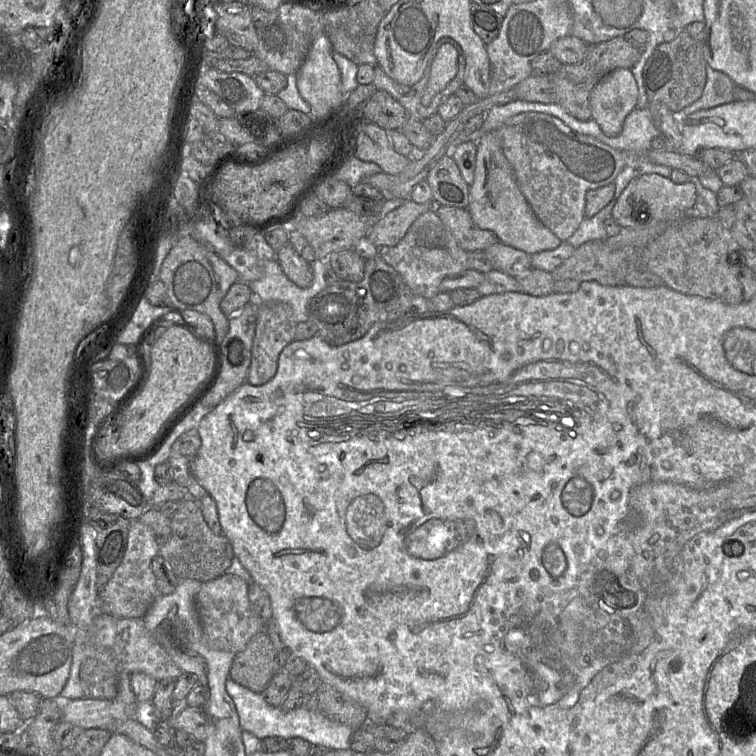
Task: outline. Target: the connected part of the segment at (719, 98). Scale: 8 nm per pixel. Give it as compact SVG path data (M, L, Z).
M706 66L706 84L701 97L683 110L675 113L679 122L699 110L711 109L734 101L733 90L736 87L731 78L723 72Z

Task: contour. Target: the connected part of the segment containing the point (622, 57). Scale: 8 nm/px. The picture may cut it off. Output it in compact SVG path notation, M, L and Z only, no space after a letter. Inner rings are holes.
M615 37L598 44L588 44L584 59L576 64L563 64L559 71L551 77L557 101L566 112L581 121L592 119L590 93L594 86L608 73L617 68L631 69L640 59L641 52L624 37Z

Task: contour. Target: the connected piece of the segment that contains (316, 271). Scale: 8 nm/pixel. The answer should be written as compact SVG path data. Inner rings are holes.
M276 259L263 261L264 277L249 284L254 299L258 303L269 301L282 301L288 303L294 312L296 322L308 320L308 304L310 300L327 287L325 274L327 261L315 259L311 264L313 268L313 281L307 288L301 288L292 282L282 270Z

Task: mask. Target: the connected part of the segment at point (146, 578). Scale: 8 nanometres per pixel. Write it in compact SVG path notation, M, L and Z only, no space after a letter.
M139 519L130 520L127 547L122 562L106 585L99 589L100 612L120 618L143 618L158 595L152 559L159 554L153 531Z

